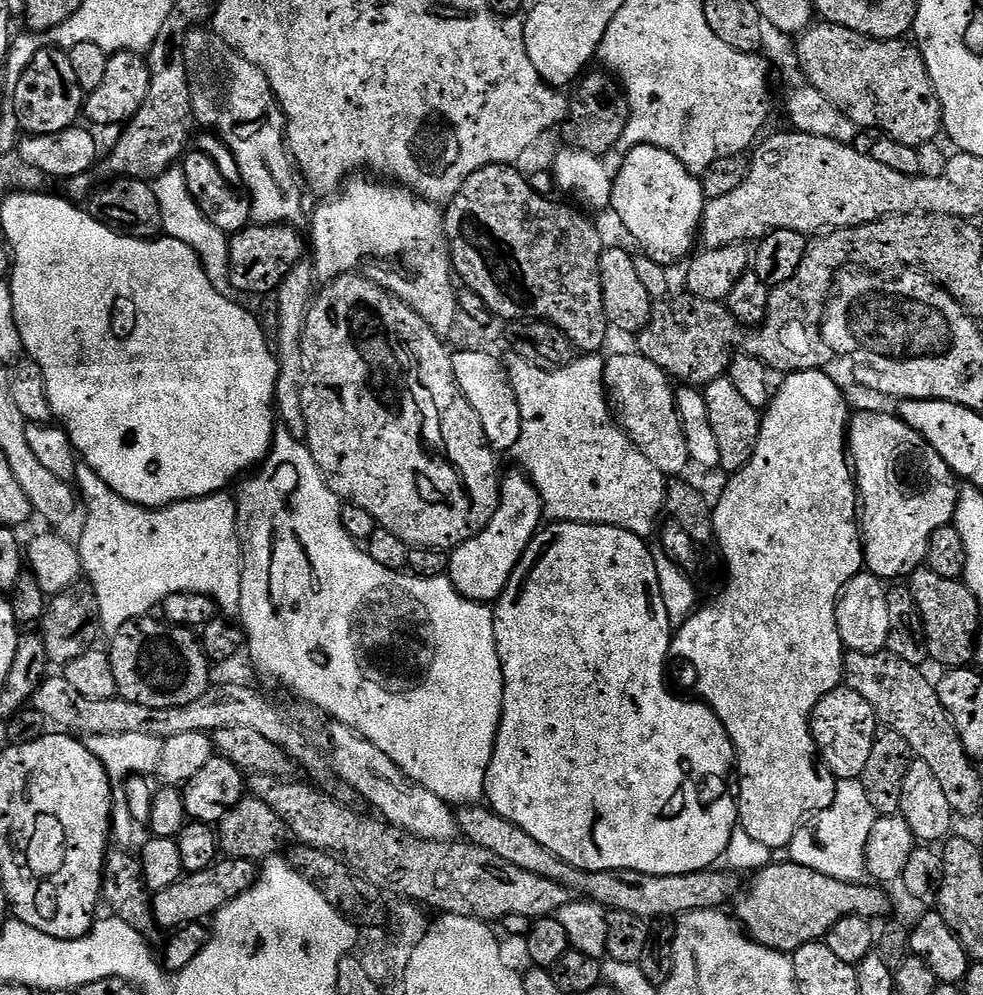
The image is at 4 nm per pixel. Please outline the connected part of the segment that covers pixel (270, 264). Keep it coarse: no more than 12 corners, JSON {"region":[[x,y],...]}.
{"region":[[253,223],[228,241],[228,283],[275,293],[306,256],[284,226]]}

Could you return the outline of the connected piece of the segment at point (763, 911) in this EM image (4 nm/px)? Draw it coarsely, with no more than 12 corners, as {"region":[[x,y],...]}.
{"region":[[791,862],[751,877],[735,919],[791,954],[847,916],[889,915],[890,896]]}

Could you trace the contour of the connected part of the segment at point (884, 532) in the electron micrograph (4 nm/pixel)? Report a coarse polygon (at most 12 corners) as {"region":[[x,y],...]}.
{"region":[[857,412],[850,463],[864,568],[928,559],[960,501],[950,466],[899,415]]}

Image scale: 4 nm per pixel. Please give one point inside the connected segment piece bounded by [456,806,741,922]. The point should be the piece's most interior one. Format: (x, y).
(650, 897)

